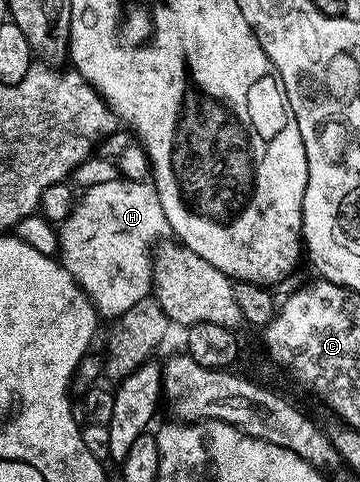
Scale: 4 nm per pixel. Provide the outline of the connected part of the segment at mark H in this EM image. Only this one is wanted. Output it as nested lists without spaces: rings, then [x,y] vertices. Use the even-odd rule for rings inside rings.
[[[120,179],[101,183],[84,190],[83,198],[74,204],[73,210],[59,225],[57,248],[59,260],[65,270],[77,281],[82,291],[97,308],[102,318],[118,319],[144,297],[150,296],[153,287],[153,255],[155,246],[170,236],[167,215],[163,215],[161,196],[148,180]]]

